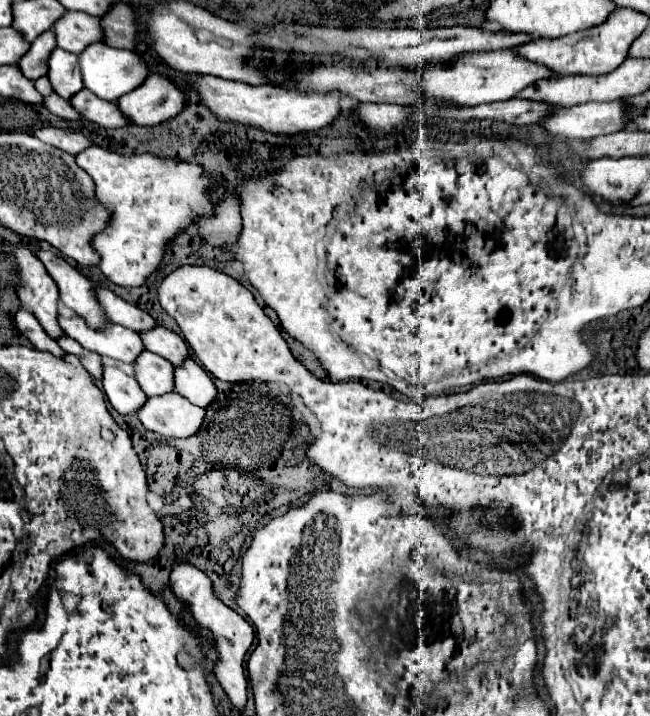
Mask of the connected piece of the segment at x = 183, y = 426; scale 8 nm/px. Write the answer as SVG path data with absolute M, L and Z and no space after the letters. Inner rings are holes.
M172 391L168 395L150 397L136 415L148 431L154 431L166 439L188 439L200 431L206 411Z

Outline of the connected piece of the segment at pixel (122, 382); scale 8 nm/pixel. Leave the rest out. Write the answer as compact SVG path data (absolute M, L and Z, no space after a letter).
M104 367L104 393L110 405L124 417L136 413L148 399L138 381L118 367Z

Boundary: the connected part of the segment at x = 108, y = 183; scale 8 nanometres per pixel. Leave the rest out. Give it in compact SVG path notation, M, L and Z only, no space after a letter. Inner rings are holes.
M88 147L88 149L84 149L82 153L76 155L76 163L78 163L84 171L88 171L88 173L92 175L92 179L94 179L94 183L96 183L98 201L100 201L104 207L112 209L112 221L108 223L108 227L104 229L104 233L98 233L98 235L94 237L94 243L92 243L92 245L96 245L96 251L100 253L100 269L102 269L102 273L104 273L112 283L116 283L116 285L120 285L120 287L142 287L142 285L146 283L146 279L158 269L158 265L160 265L160 261L162 261L162 257L164 257L166 245L172 243L178 235L182 235L182 233L184 233L192 223L196 223L200 217L212 215L216 203L218 203L218 201L226 195L226 191L228 191L226 179L224 179L224 177L218 177L218 175L204 175L202 165L198 165L198 163L188 163L188 161L178 161L178 159L170 159L170 157L158 157L158 155L154 155L154 153L120 155L120 153L114 153L114 151L110 151L110 149Z

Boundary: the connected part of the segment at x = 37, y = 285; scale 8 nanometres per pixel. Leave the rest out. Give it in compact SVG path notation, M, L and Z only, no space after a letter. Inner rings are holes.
M8 245L8 251L16 261L18 299L22 307L34 313L52 339L60 339L64 331L58 325L58 285L30 249Z

